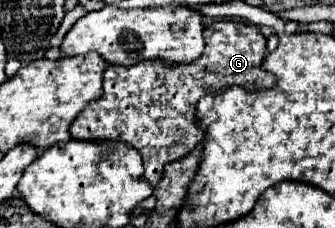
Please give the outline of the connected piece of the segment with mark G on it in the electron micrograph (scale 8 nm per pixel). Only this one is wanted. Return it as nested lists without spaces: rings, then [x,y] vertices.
[[[216,22],[204,30],[204,52],[198,60],[186,66],[164,66],[158,60],[138,62],[134,66],[108,66],[104,72],[104,92],[98,100],[90,102],[82,114],[70,126],[70,134],[74,140],[94,140],[94,142],[124,142],[130,148],[136,148],[142,154],[146,180],[156,186],[162,178],[164,166],[184,158],[202,142],[202,134],[196,134],[196,118],[194,110],[198,100],[214,90],[226,86],[240,86],[244,90],[266,90],[276,84],[276,76],[262,70],[262,60],[266,56],[266,38],[252,24],[240,22]]]

